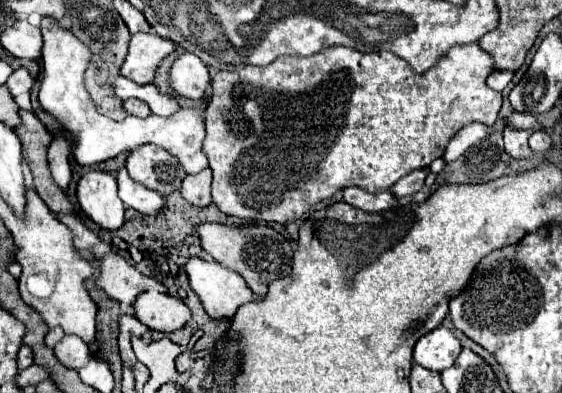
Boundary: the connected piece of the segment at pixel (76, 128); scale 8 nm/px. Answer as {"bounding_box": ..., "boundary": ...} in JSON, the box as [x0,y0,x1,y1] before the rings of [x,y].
{"bounding_box":[40,16,208,174],"boundary":[[[44,16],[40,28],[44,34],[44,48],[42,48],[44,80],[40,84],[40,104],[50,116],[54,116],[62,124],[66,132],[72,134],[74,158],[78,164],[82,166],[98,164],[122,152],[130,152],[138,146],[156,144],[168,150],[172,156],[176,156],[188,174],[198,174],[200,170],[208,168],[208,158],[202,150],[202,142],[204,142],[202,108],[180,108],[176,114],[168,118],[150,114],[148,118],[128,116],[122,122],[114,122],[96,112],[84,88],[84,70],[88,68],[88,62],[92,58],[88,46],[80,42],[70,30],[62,28],[58,20],[52,16]]]}

